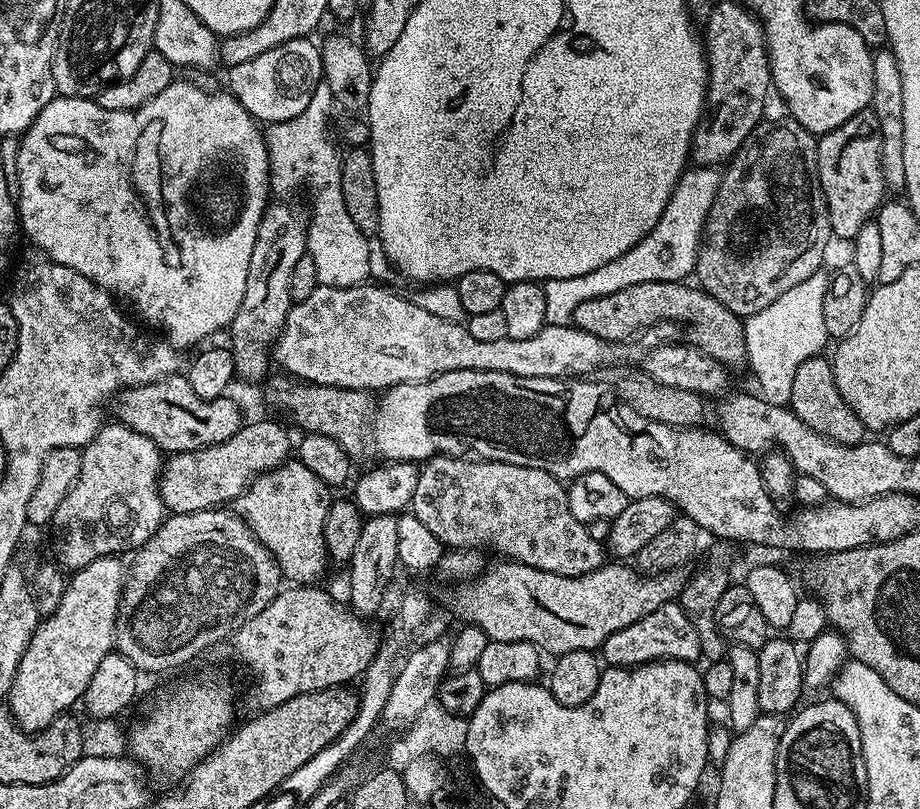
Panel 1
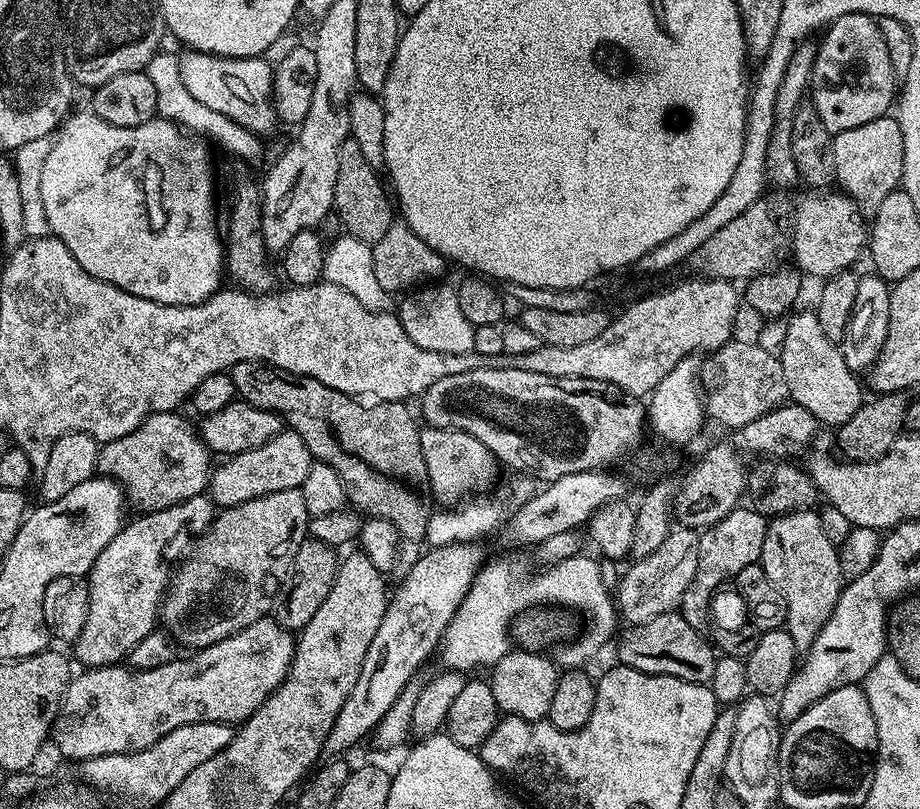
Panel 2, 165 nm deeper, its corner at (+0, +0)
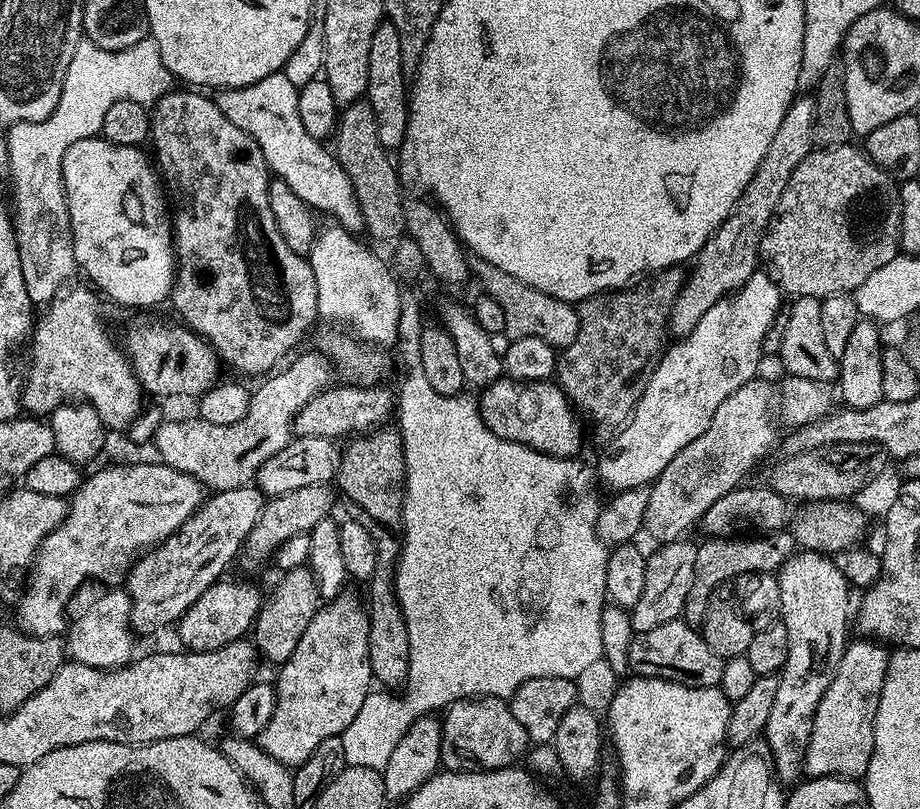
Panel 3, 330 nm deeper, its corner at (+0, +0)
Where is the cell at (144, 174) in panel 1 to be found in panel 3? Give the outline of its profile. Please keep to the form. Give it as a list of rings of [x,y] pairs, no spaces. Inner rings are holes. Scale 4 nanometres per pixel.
[[[91,136],[82,138],[82,142],[74,142],[74,146],[66,150],[66,158],[62,158],[64,193],[70,210],[79,271],[85,272],[105,297],[108,295],[124,308],[152,308],[163,300],[165,303],[172,295],[172,283],[176,280],[170,208],[161,177],[144,150],[140,146],[118,146],[100,136]]]

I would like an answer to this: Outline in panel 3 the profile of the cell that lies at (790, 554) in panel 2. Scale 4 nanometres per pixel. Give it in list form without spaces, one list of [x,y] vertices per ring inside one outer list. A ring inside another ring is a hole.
[[[800,550],[780,567],[778,573],[782,590],[780,620],[786,626],[786,638],[790,638],[790,654],[786,658],[783,670],[778,673],[780,677],[778,695],[774,697],[774,707],[770,709],[770,718],[764,727],[763,739],[768,740],[766,751],[776,771],[777,780],[784,786],[795,785],[801,779],[804,772],[804,755],[810,742],[818,702],[822,702],[822,694],[826,694],[830,682],[834,682],[838,662],[842,662],[842,654],[850,643],[850,635],[848,636],[848,628],[850,632],[850,608],[848,612],[850,585],[847,578],[844,577],[843,567],[837,561],[835,564],[832,560],[835,559],[819,552]]]

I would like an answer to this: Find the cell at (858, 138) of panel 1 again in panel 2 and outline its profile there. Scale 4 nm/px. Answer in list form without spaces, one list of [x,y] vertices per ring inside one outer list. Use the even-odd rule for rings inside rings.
[[[895,115],[879,116],[874,122],[842,130],[832,137],[836,184],[851,196],[865,214],[875,213],[886,194],[897,191],[904,179],[904,147],[899,119]]]

